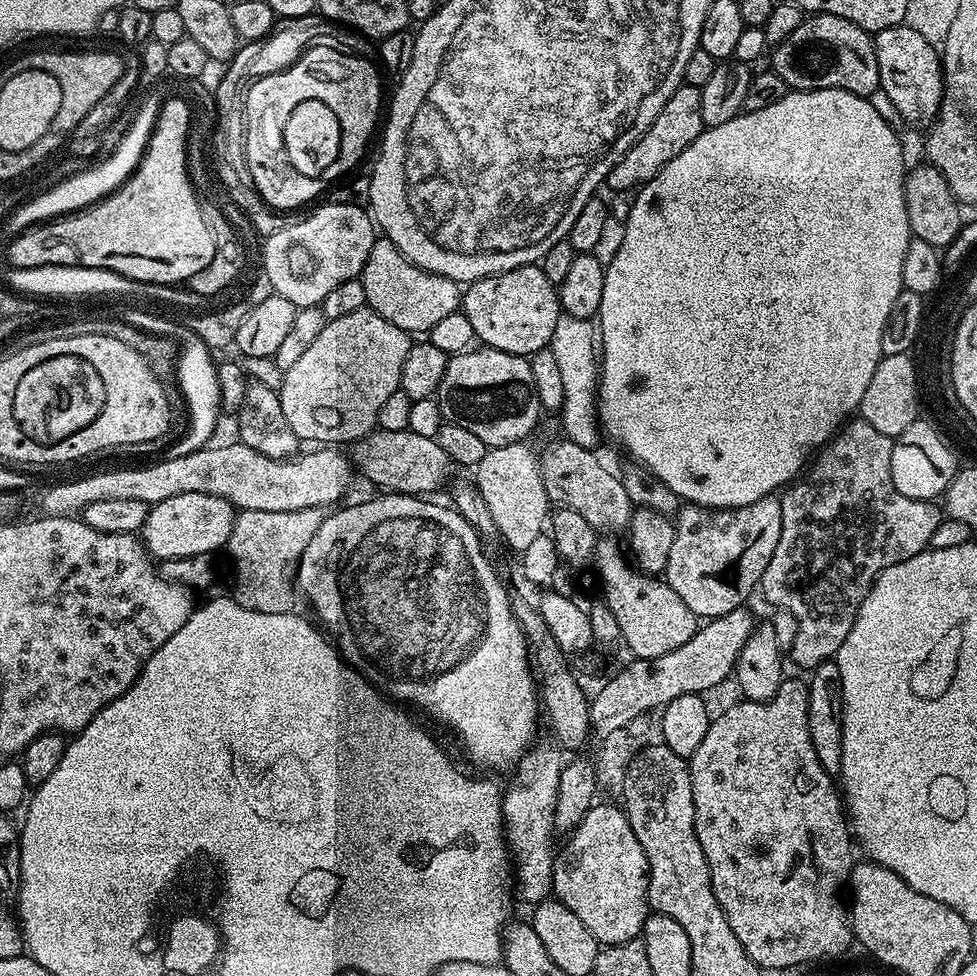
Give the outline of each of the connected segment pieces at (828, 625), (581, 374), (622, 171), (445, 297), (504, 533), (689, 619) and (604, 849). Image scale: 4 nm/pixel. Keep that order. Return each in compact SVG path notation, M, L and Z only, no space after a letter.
M861 418L853 419L851 422L845 423L842 430L837 431L836 435L819 449L818 455L807 465L803 475L779 497L782 506L782 534L778 538L778 546L774 546L774 554L770 554L770 562L762 574L758 588L761 593L764 591L764 596L773 604L771 606L773 609L784 609L790 614L794 614L794 618L798 618L798 638L794 638L790 660L792 659L800 668L811 670L824 663L825 660L835 657L842 642L846 642L846 634L850 634L858 610L862 606L866 594L872 589L872 583L880 575L880 571L894 566L898 562L906 562L906 558L914 558L914 554L925 551L929 547L931 535L934 530L938 529L942 512L935 503L906 498L906 494L898 494L898 486L894 486L894 478L890 474L890 454L893 443L893 437L878 434L878 430L874 430L874 426L870 426L870 422Z
M561 315L550 345L560 377L562 378L562 406L558 413L563 435L570 442L588 449L595 449L602 440L602 429L596 414L598 395L598 328L592 320Z
M683 83L674 90L674 94L670 94L666 106L662 106L658 118L654 118L642 138L638 138L638 142L630 146L630 150L626 150L623 158L610 170L607 187L610 186L613 193L639 189L646 182L650 182L650 178L654 178L654 174L658 174L658 170L662 170L666 162L678 158L678 154L682 154L682 150L686 150L686 146L694 142L694 138L702 135L704 129L700 89Z
M377 238L374 242L374 246L370 250L370 258L366 258L362 279L368 299L367 307L371 308L373 312L377 312L382 318L386 318L386 322L398 326L409 334L415 334L415 332L426 334L441 318L454 314L462 304L461 285L445 276L422 270L414 262L410 262L404 257L398 250L398 246L394 246L394 242L390 242L387 238Z
M521 442L490 448L486 458L478 462L474 469L476 489L486 498L486 506L490 510L490 518L494 518L494 526L516 554L522 554L526 546L534 542L545 531L550 520L550 503L543 476L540 473L540 456L532 453L531 443Z
M616 538L597 539L594 569L604 587L603 603L614 614L620 631L619 639L624 640L625 646L632 651L631 655L637 660L653 660L662 658L662 654L670 654L670 650L678 650L682 642L690 642L698 627L698 618L690 606L686 606L686 602L682 602L682 598L678 598L663 579L633 566L621 541L619 544L612 539Z
M603 802L593 804L591 810L586 814L586 818L582 818L582 822L578 822L578 826L572 829L570 835L565 840L568 841L565 842L564 849L562 849L561 852L559 849L553 859L552 891L555 899L561 900L566 907L570 910L574 910L575 916L586 925L586 930L590 930L590 934L594 934L597 944L601 946L621 944L622 942L630 942L631 940L637 939L637 937L643 933L644 923L650 914L650 909L648 907L648 859L642 850L642 846L638 842L638 838L634 838L634 830L626 818L623 807L616 805L615 808L614 805L603 804Z

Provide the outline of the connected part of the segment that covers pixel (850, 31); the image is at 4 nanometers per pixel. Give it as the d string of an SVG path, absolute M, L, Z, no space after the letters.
M825 12L808 14L790 38L771 49L770 68L788 84L789 89L798 92L837 88L870 98L880 86L878 58L872 41L873 37L865 28L859 28L846 18Z

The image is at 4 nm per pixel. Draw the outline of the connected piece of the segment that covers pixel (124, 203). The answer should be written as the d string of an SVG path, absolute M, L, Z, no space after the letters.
M172 98L165 99L160 106L160 112L157 114L156 124L148 139L148 145L144 148L144 155L140 158L140 165L138 165L135 172L111 196L106 196L103 200L89 207L73 210L68 215L53 218L47 222L33 224L32 227L28 227L24 232L17 234L7 246L6 258L9 260L7 263L14 268L45 268L46 266L54 266L55 268L104 268L108 272L117 272L118 275L125 276L127 280L135 280L141 285L176 286L181 283L179 280L184 280L184 282L191 281L192 276L198 274L198 270L202 270L202 266L210 263L210 258L214 258L212 230L204 220L204 210L201 201L196 201L197 189L189 179L189 174L186 172L184 164L184 124L187 121L192 122L193 118L193 109L187 100L181 98L175 98L175 100L172 100Z

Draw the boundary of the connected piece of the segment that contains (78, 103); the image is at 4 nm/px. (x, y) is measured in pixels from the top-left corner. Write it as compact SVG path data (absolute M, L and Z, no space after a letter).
M119 51L115 52L28 52L23 56L17 55L16 68L24 70L46 70L46 74L51 74L58 81L58 86L62 86L62 106L58 106L58 114L54 114L52 131L61 134L72 132L86 118L90 110L106 97L106 94L113 89L114 84L122 78L124 74L123 57Z

